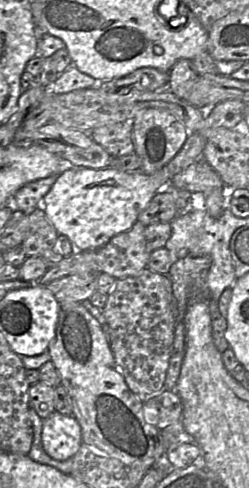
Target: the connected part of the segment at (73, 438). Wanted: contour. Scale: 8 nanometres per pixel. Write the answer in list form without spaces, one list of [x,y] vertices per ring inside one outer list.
[[[54,411],[43,419],[42,446],[51,458],[60,462],[69,460],[81,445],[81,427],[73,415]]]

